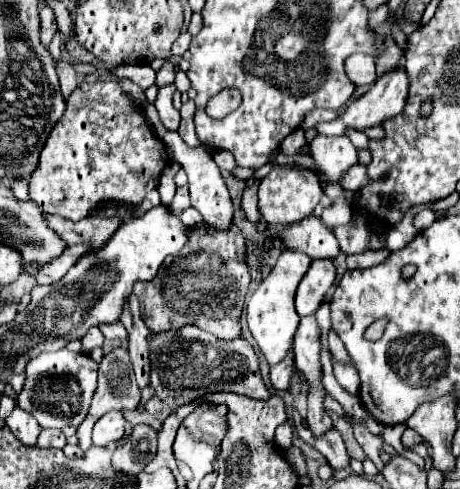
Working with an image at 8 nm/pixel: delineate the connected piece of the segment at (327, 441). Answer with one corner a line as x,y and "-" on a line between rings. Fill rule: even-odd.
295,408
292,410
291,417
293,418
298,435
302,437
302,441
306,441
314,449
318,449
328,459
328,463
334,469
348,467
350,457
348,457
346,447
344,447
344,441
342,441
340,433
336,429
330,429
328,433
324,433
324,437
314,437
314,433
302,424
302,418

